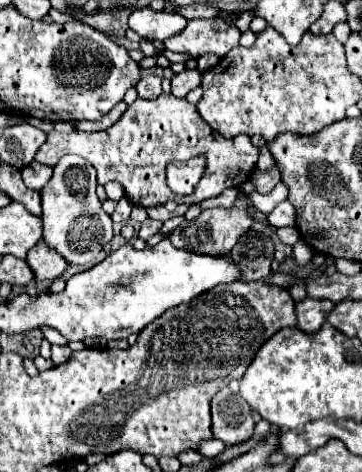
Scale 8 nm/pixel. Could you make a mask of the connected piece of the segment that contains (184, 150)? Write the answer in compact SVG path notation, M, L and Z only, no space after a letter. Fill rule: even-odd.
M161 93L157 99L137 99L111 129L91 133L79 129L73 129L71 133L59 133L53 129L35 159L53 167L67 153L85 157L95 167L99 185L117 181L123 185L125 195L133 205L155 207L167 203L169 199L175 199L177 203L199 203L203 199L221 195L225 189L243 185L255 169L261 151L251 145L247 135L223 139L197 115L195 105ZM193 157L205 157L205 181L199 181L197 195L179 197L167 187L165 167L171 161Z

